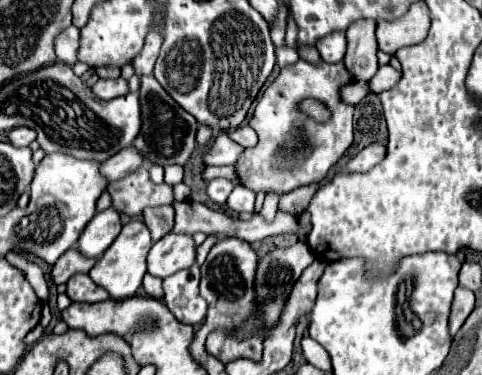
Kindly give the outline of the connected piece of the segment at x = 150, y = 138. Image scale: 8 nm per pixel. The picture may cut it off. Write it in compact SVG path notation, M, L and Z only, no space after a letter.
M141 75L141 89L139 89L139 101L141 101L141 131L137 139L133 141L133 147L145 157L147 165L183 165L189 161L191 153L195 151L195 131L197 121L185 113L177 103L173 103L173 97L167 95L167 91L153 79L153 75Z

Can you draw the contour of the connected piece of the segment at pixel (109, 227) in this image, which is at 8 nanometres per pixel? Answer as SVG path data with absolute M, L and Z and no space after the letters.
M109 207L101 213L95 213L95 217L89 221L89 227L85 227L85 231L81 233L77 249L81 255L97 259L117 239L119 233L121 233L119 213Z

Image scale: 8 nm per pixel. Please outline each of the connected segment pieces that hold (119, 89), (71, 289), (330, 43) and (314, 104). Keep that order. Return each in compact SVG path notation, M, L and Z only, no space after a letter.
M123 77L119 79L99 79L93 87L93 93L103 99L103 101L109 101L109 99L115 99L119 95L125 95L129 89L127 89L127 81Z
M77 273L67 281L67 297L71 301L85 301L85 303L97 303L109 299L109 293L97 287L89 275Z
M341 31L327 35L327 39L321 39L317 43L317 49L325 63L339 63L345 55L345 47L347 47L347 41L345 41L345 33Z
M305 99L299 103L299 109L303 115L313 117L313 121L329 121L329 111L323 103L315 101L315 99Z

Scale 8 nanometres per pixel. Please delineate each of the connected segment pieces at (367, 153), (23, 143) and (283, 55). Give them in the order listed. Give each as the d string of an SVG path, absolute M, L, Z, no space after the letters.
M371 143L365 149L361 149L349 163L347 163L347 171L369 171L373 169L381 159L385 157L385 145L381 143Z
M19 127L19 129L13 129L9 131L9 141L15 145L15 147L27 147L31 141L35 141L35 131L27 129L27 127Z
M277 49L277 65L279 65L281 69L291 67L293 63L297 63L297 59L299 59L297 51L283 51L283 49Z

